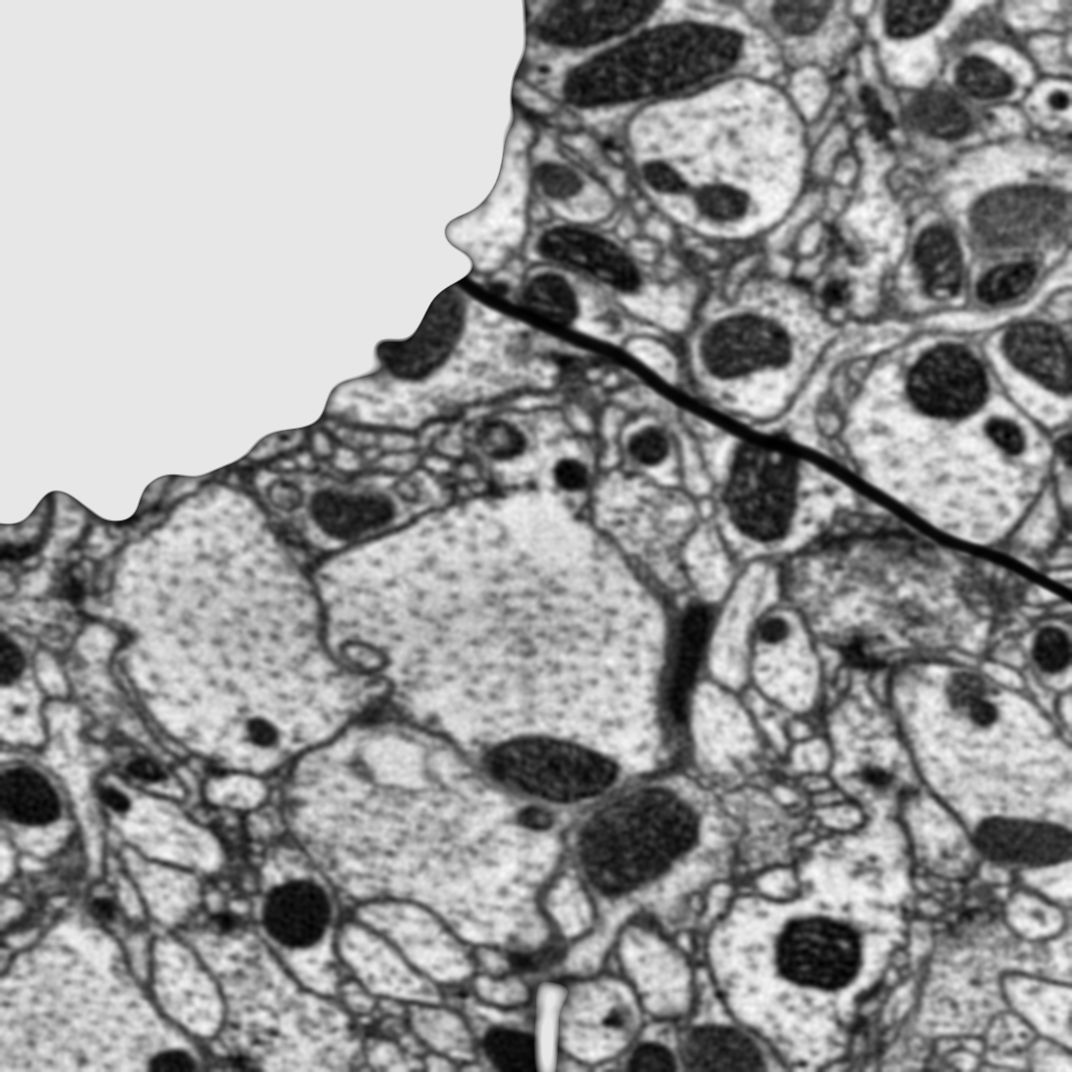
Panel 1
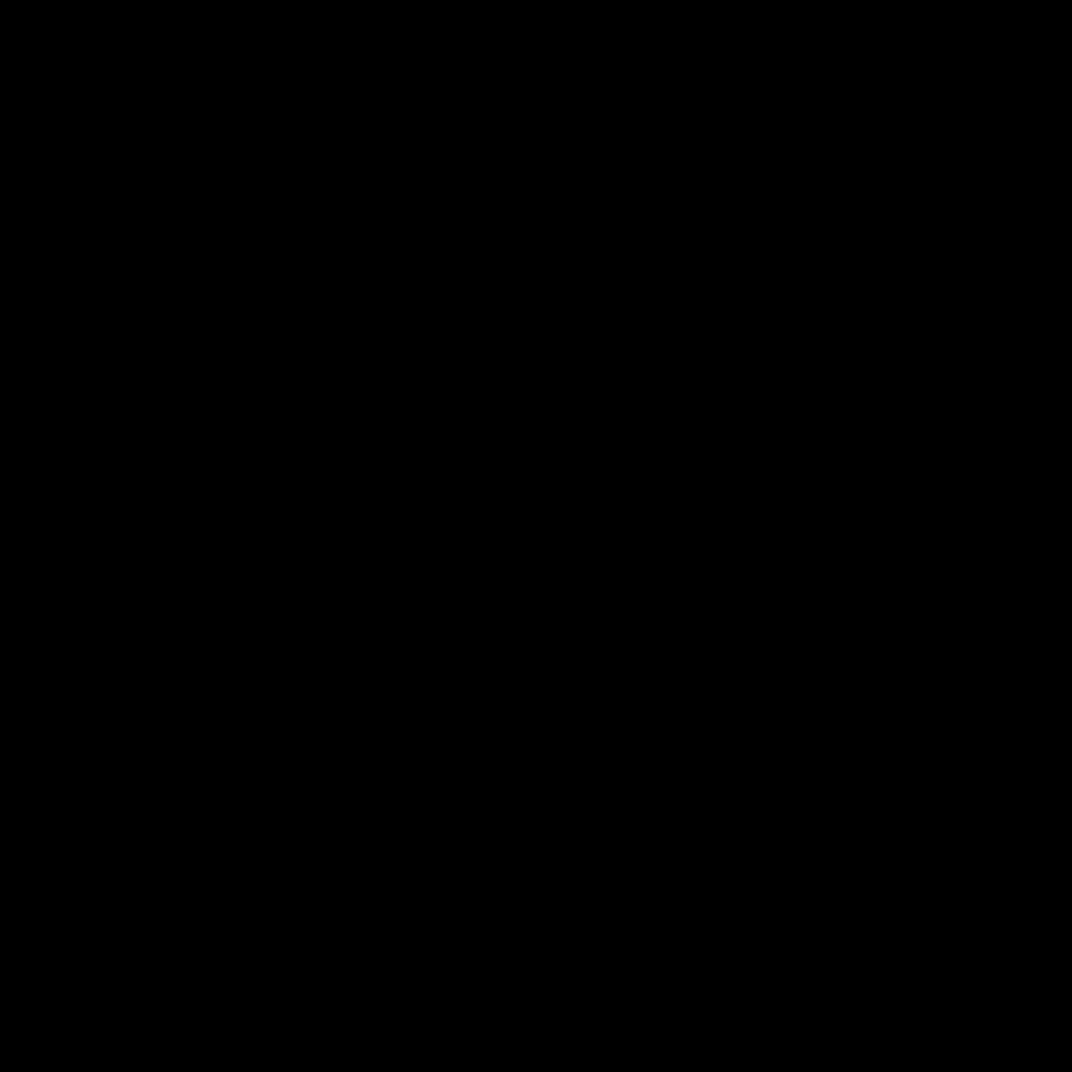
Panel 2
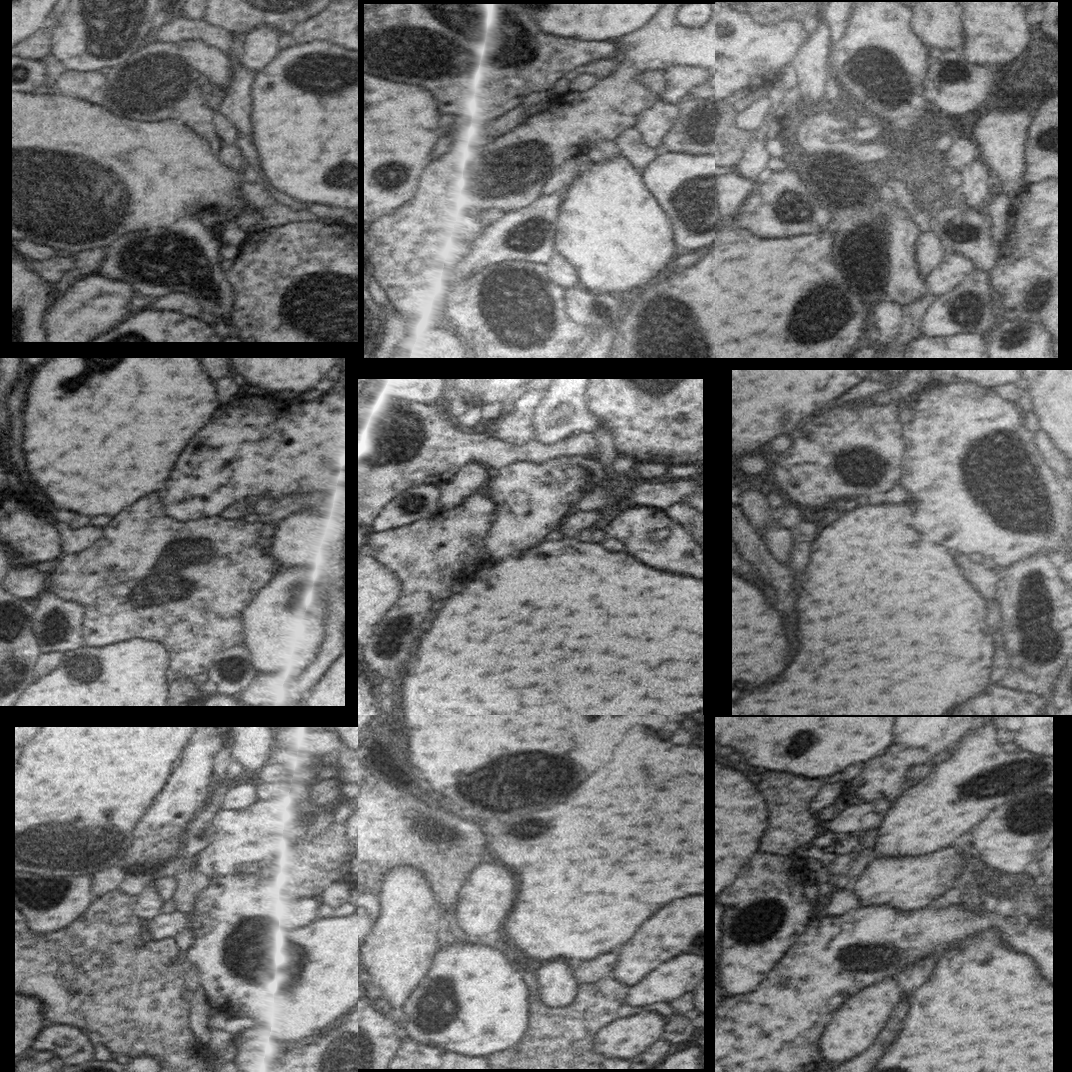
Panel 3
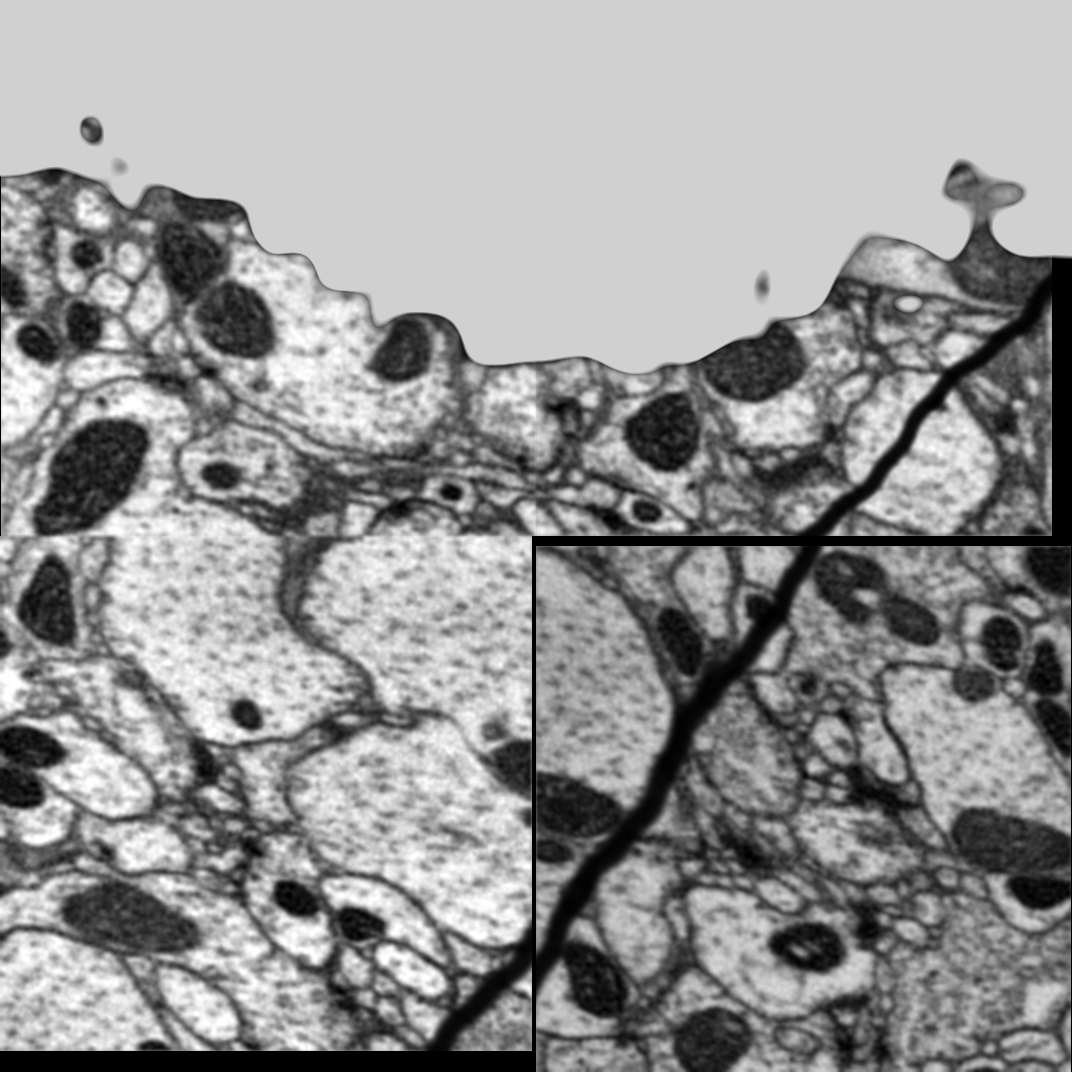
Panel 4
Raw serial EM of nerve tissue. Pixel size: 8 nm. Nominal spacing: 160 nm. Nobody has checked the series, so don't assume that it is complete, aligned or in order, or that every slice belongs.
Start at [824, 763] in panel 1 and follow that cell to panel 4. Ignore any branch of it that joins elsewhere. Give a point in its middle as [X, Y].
[831, 737]

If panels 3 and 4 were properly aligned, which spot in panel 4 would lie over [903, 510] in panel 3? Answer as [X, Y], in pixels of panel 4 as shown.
[188, 513]

